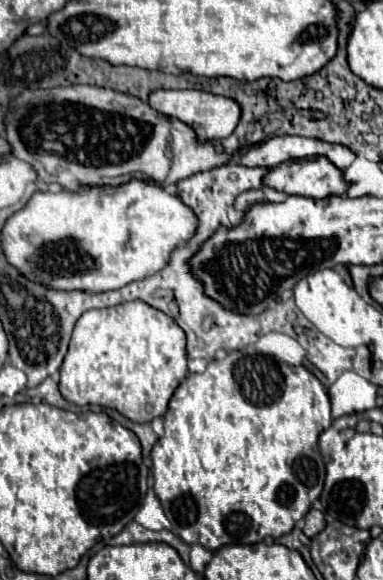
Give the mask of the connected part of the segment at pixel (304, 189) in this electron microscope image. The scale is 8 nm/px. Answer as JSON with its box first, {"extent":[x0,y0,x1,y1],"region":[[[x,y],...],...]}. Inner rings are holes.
{"extent":[263,156,349,198],"region":[[[323,156],[311,160],[287,160],[269,168],[263,176],[263,184],[285,194],[309,198],[339,196],[349,188],[343,172]]]}

